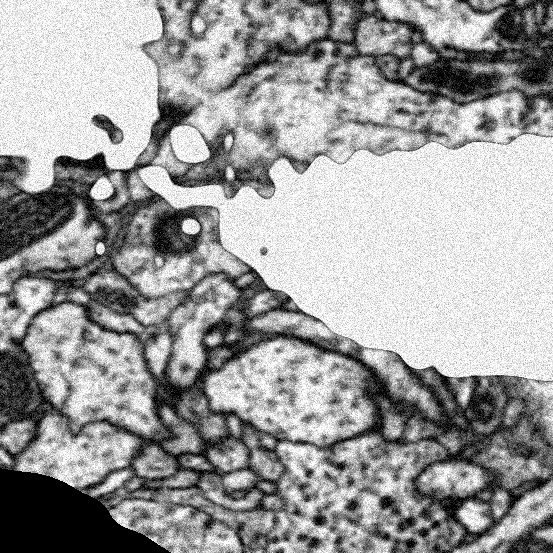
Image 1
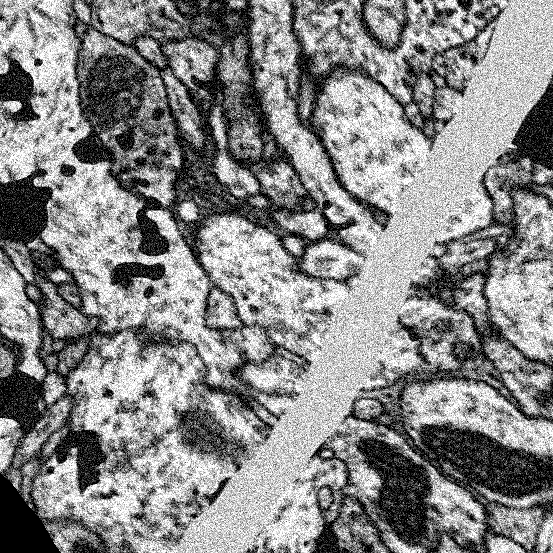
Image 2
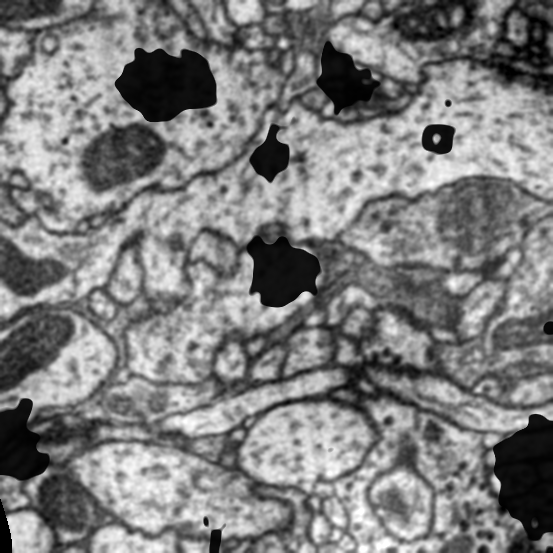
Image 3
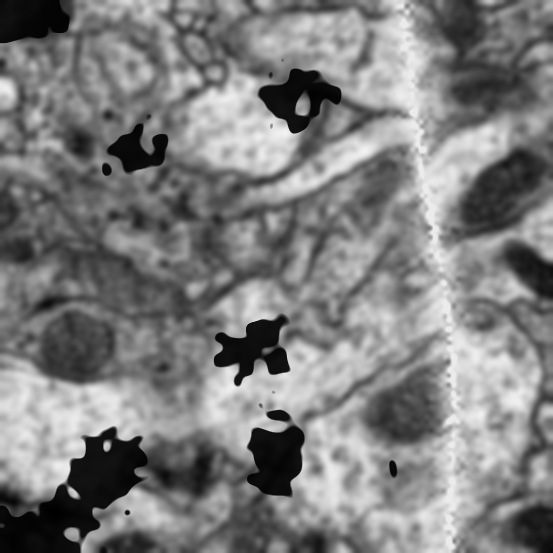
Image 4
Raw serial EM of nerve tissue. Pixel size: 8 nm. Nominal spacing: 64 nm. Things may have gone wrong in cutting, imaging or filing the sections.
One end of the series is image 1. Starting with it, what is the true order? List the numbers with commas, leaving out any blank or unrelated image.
1, 2, 3, 4

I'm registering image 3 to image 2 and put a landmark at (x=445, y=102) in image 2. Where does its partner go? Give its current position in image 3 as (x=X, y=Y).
(x=319, y=526)

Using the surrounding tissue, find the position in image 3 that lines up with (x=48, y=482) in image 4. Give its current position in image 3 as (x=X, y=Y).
(x=506, y=92)

